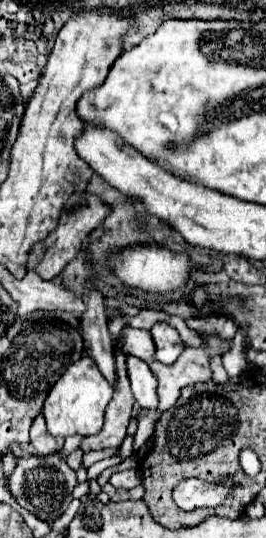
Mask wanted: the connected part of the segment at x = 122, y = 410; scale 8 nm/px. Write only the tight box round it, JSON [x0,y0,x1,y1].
[82,351,134,451]

